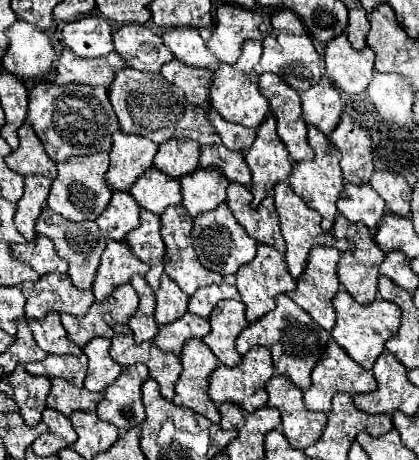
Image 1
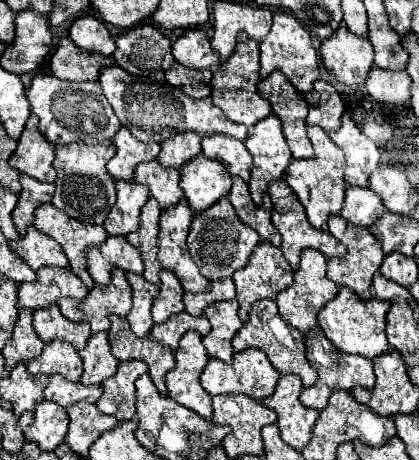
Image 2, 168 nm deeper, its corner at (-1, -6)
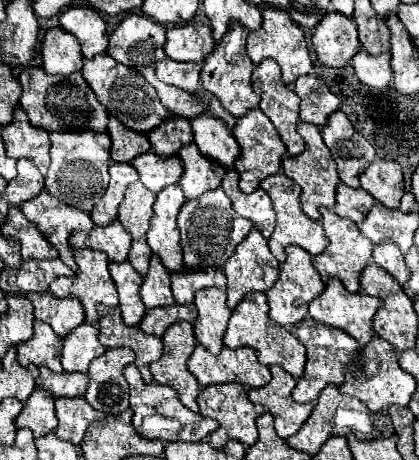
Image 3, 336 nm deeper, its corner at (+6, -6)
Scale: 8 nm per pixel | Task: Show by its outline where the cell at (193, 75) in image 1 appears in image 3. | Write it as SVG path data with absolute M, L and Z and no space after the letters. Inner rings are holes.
M161 60L161 64L155 64L157 78L165 84L177 86L185 92L195 92L199 88L199 72L201 66L193 62L175 62L175 60Z

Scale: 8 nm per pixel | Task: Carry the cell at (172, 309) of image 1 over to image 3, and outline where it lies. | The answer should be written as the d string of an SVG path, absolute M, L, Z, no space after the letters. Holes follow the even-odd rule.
M151 256L151 266L141 286L141 300L147 310L175 304L171 294L171 274L161 264L159 256Z

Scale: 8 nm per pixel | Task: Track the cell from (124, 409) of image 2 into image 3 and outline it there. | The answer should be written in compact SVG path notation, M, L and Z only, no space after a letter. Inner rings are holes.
M111 348L97 360L93 360L89 368L89 388L85 400L105 414L121 414L129 408L129 384L123 378L123 368L135 360L131 348Z

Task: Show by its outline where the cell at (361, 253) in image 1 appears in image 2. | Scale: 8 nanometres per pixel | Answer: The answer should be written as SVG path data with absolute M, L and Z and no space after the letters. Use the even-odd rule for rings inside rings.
M330 216L328 220L328 230L330 234L346 246L346 254L338 256L338 258L330 258L328 260L328 268L326 268L326 276L338 284L338 286L348 286L352 290L358 290L356 294L362 300L370 300L372 298L372 278L380 268L380 262L384 258L384 252L380 252L380 244L376 244L376 236L372 236L368 232L368 228L360 228L356 224L348 224L342 216Z

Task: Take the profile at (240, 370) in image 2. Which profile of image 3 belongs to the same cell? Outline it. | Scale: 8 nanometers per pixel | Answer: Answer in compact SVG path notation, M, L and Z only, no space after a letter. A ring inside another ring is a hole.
M197 346L187 360L187 368L201 386L239 382L247 388L261 388L271 380L269 368L261 366L255 352L245 346L235 350L223 348L219 356Z

